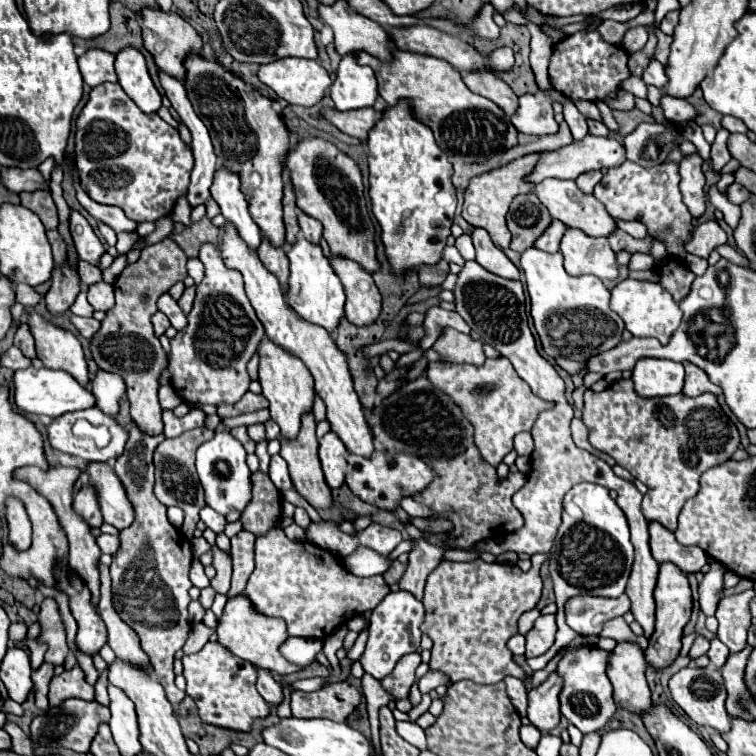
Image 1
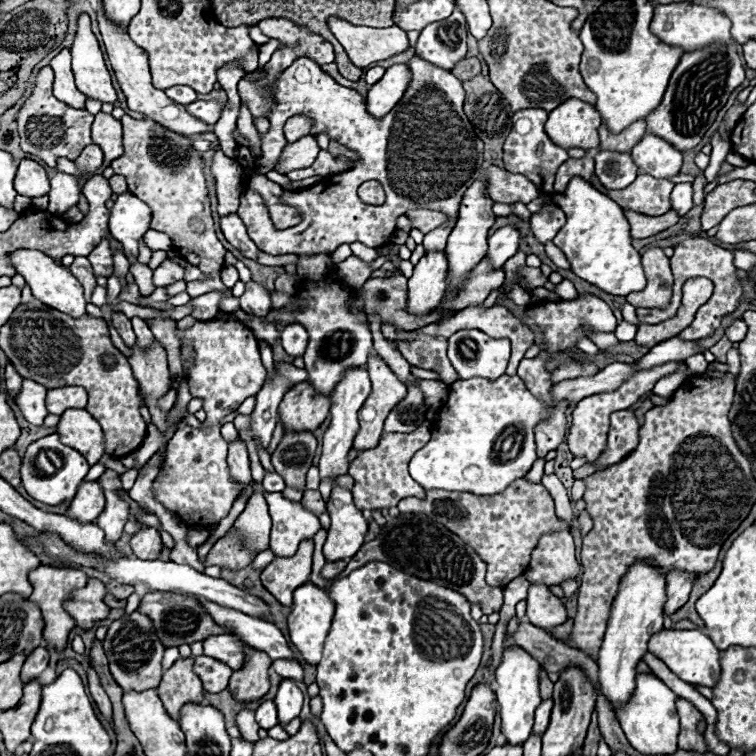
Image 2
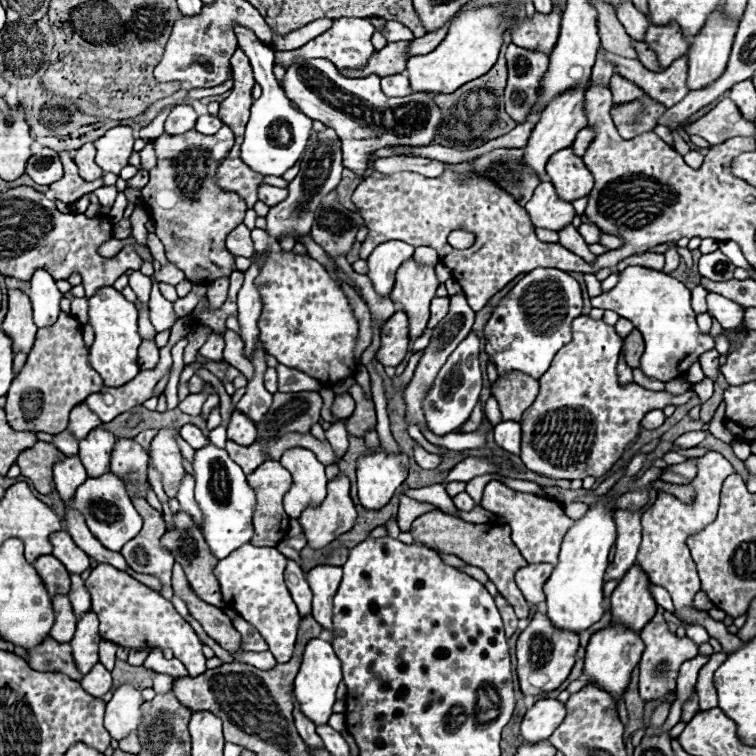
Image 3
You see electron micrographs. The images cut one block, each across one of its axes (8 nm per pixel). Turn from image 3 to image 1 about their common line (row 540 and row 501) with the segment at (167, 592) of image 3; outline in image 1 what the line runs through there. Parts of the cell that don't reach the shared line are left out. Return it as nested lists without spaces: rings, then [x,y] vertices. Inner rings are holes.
[[[136,426],[130,428],[130,438],[126,442],[124,454],[116,460],[114,470],[120,478],[132,508],[136,510],[136,522],[130,528],[120,532],[120,548],[114,554],[110,574],[112,574],[112,592],[114,608],[120,618],[134,628],[140,638],[142,650],[148,654],[150,664],[158,676],[158,682],[164,686],[172,706],[178,706],[186,694],[174,684],[174,654],[182,650],[186,642],[186,630],[190,634],[188,620],[188,590],[192,586],[188,572],[192,564],[192,546],[184,534],[174,528],[166,518],[166,506],[154,496],[154,464],[152,454],[164,436],[146,436]]]

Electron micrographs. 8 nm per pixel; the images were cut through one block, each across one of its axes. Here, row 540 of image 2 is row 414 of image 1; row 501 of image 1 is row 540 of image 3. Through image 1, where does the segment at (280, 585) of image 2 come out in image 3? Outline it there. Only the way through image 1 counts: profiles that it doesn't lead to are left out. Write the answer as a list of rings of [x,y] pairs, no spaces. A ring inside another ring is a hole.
[[[338,476],[328,482],[328,496],[316,508],[308,508],[298,518],[308,546],[320,550],[334,538],[350,530],[356,522],[356,508],[350,498],[350,482]]]

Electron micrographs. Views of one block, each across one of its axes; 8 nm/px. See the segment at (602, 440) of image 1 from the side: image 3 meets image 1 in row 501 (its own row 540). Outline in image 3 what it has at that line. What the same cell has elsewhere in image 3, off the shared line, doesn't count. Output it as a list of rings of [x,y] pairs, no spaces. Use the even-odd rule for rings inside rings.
[[[712,450],[696,460],[696,468],[698,468],[698,472],[692,478],[692,488],[694,488],[696,496],[694,496],[692,504],[684,504],[676,496],[672,496],[668,492],[660,492],[656,502],[642,514],[642,546],[638,552],[638,564],[648,574],[652,584],[662,586],[670,592],[672,602],[674,602],[674,614],[678,618],[706,628],[711,637],[720,640],[724,652],[730,654],[732,650],[736,650],[736,646],[740,646],[740,638],[730,634],[722,622],[710,618],[708,612],[696,610],[692,606],[696,592],[700,590],[700,578],[696,572],[696,564],[690,558],[686,540],[692,534],[700,532],[704,526],[708,526],[716,518],[722,484],[735,470],[722,454],[712,452]]]

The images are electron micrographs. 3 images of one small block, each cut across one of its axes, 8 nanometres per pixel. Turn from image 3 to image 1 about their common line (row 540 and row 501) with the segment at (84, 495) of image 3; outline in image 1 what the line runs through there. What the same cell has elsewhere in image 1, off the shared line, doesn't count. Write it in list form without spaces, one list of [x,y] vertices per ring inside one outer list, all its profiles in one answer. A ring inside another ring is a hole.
[[[94,462],[86,468],[86,472],[90,476],[90,484],[98,490],[104,522],[112,526],[130,526],[134,520],[134,510],[112,468],[104,462]]]

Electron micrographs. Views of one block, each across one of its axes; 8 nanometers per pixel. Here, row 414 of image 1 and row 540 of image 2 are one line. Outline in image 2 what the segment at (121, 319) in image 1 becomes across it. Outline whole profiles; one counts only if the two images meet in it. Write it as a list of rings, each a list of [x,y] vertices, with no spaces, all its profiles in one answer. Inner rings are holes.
[[[146,528],[140,530],[138,534],[132,536],[130,540],[132,552],[136,554],[136,558],[148,558],[148,560],[156,560],[162,552],[162,540],[160,540],[160,532],[154,528]]]

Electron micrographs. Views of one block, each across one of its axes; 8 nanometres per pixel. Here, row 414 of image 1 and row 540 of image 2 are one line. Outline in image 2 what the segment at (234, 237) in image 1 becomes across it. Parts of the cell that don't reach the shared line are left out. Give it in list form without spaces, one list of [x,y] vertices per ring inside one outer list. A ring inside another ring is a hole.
[[[334,486],[332,496],[328,500],[328,514],[332,526],[324,544],[326,560],[336,562],[352,558],[364,544],[364,536],[368,532],[368,520],[364,518],[362,510],[356,508],[352,492]]]

